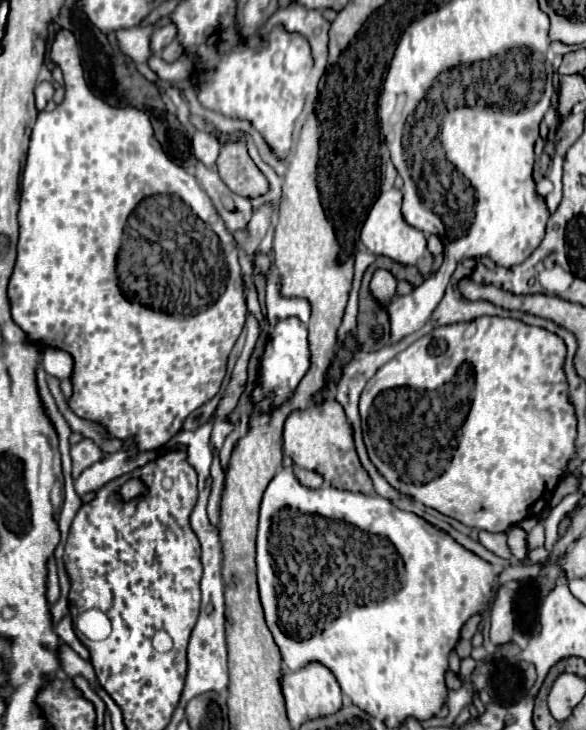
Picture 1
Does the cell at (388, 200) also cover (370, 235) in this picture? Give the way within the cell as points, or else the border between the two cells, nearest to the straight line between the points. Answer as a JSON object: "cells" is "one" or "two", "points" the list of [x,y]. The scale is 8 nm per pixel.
{"cells":"one","points":[[384,220]]}

